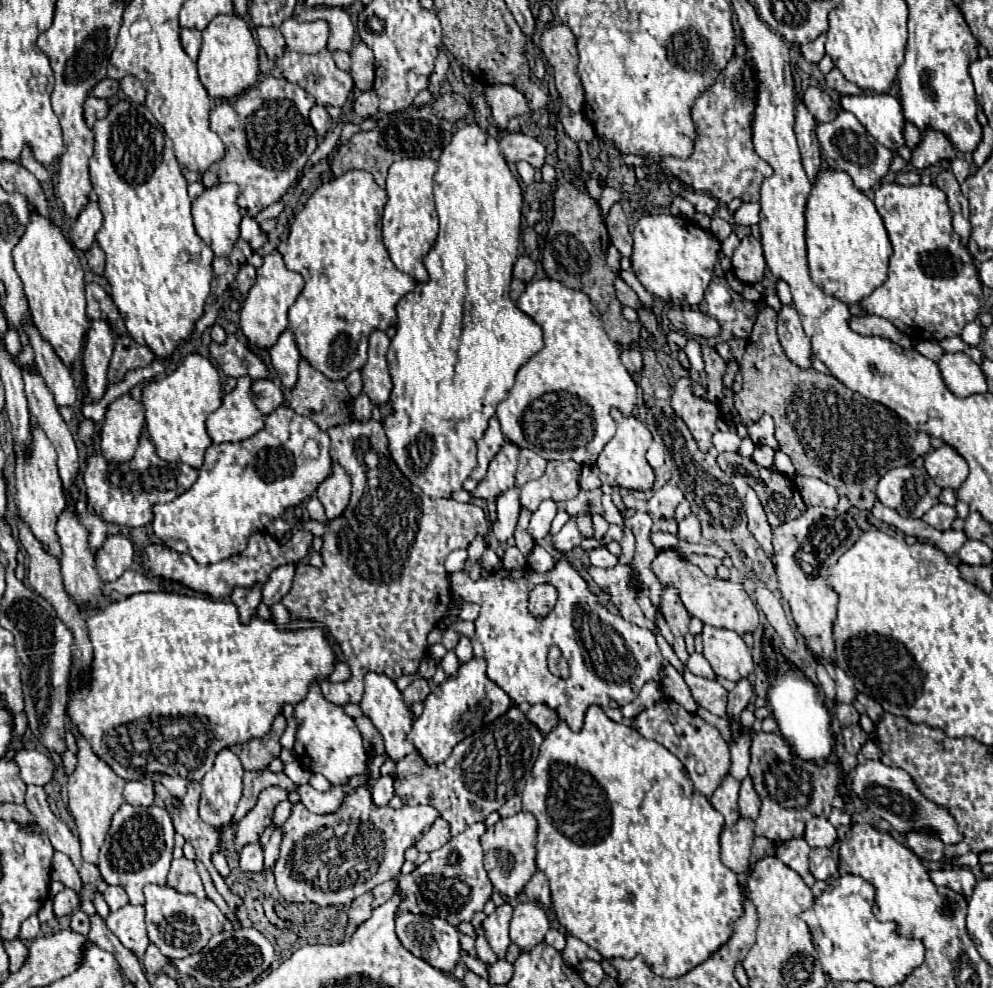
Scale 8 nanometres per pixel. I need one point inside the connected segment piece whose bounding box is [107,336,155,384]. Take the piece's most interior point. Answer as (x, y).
(128, 355)

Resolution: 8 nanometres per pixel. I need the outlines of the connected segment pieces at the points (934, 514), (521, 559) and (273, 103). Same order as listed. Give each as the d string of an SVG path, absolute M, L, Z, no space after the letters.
M939 502L923 516L923 522L927 522L929 526L933 526L937 530L949 530L955 516L957 516L957 512L955 512L953 506L947 506L947 504Z
M511 546L511 548L505 550L503 568L505 568L505 570L523 570L523 568L527 568L527 560L525 560L525 556L519 552L517 546Z
M267 76L263 82L243 92L233 106L245 128L247 148L227 148L225 158L203 174L203 186L211 188L219 182L235 182L241 188L237 196L241 216L257 216L261 210L281 200L317 148L315 130L307 118L313 104L315 100L301 86L295 86L285 78Z

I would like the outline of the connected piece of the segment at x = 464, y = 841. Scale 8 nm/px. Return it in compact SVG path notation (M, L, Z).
M475 822L457 838L451 838L445 846L429 854L429 860L417 866L411 874L397 878L397 894L403 896L399 912L413 912L425 916L437 916L451 926L471 922L475 912L481 912L485 902L491 900L493 886L483 870L483 850L479 838L485 832L483 822Z

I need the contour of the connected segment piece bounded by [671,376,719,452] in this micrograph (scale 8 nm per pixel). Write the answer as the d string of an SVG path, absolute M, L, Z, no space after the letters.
M689 376L679 378L677 384L673 386L671 406L683 418L683 422L689 426L699 450L707 452L713 446L711 436L719 430L717 428L719 406L715 402L695 396Z

